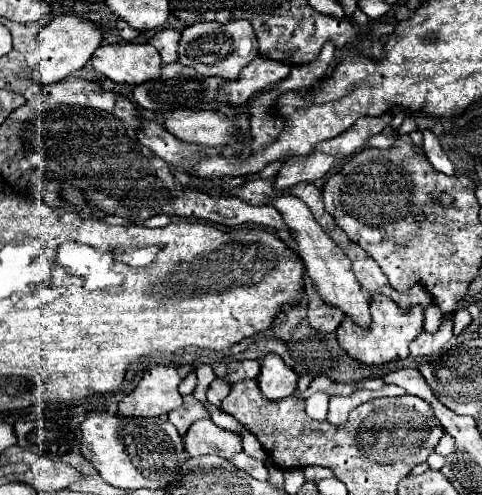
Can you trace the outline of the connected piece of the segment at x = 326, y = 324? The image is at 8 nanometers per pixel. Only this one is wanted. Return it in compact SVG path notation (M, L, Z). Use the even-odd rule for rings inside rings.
M313 295L307 307L307 321L309 321L309 327L319 333L335 333L335 329L343 321L343 315L341 311L323 303L319 295Z

